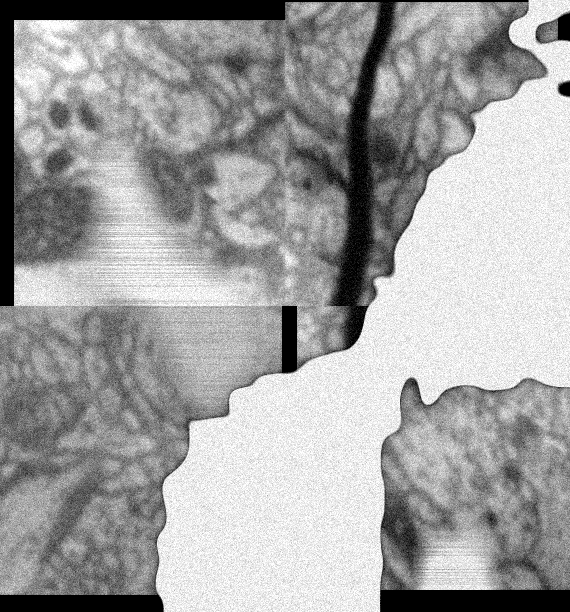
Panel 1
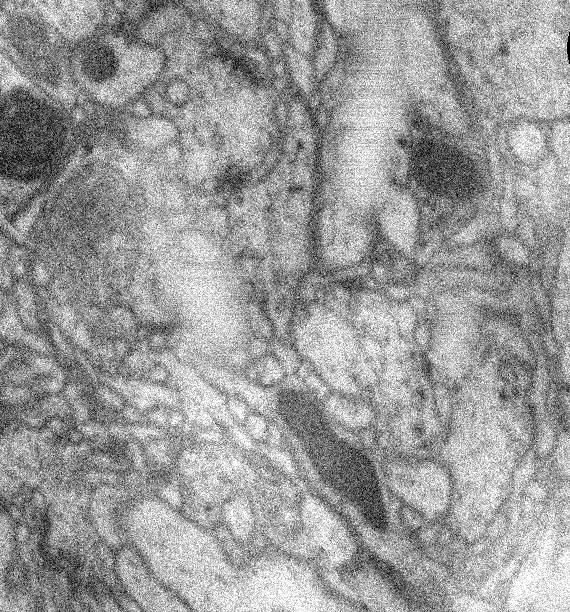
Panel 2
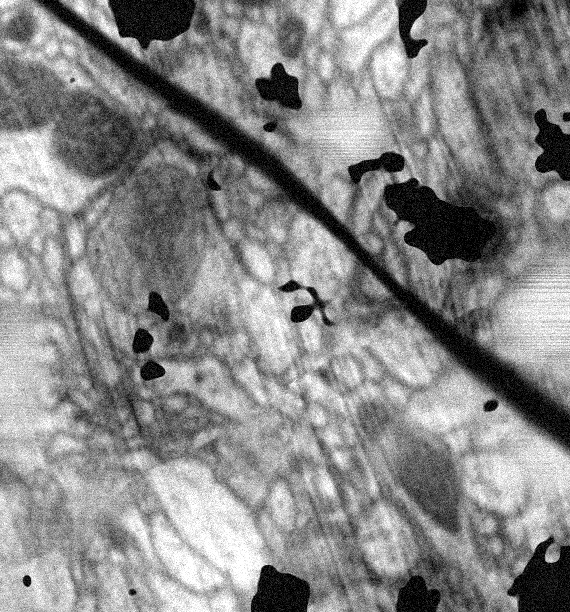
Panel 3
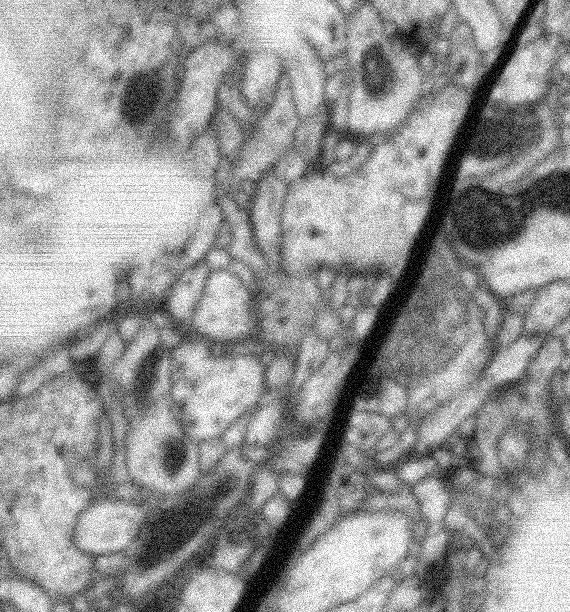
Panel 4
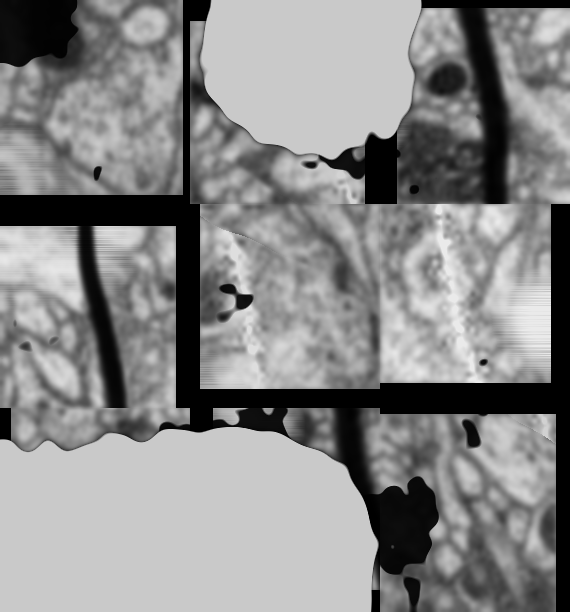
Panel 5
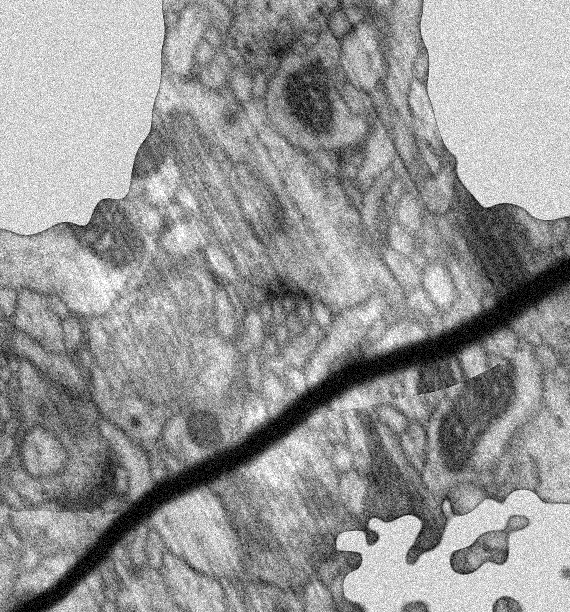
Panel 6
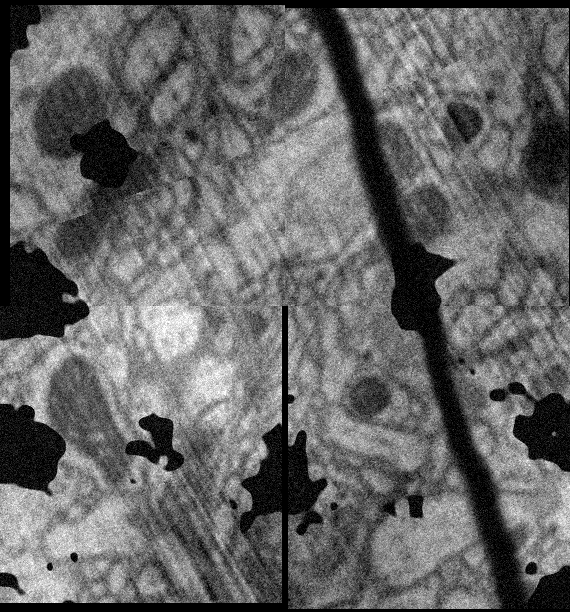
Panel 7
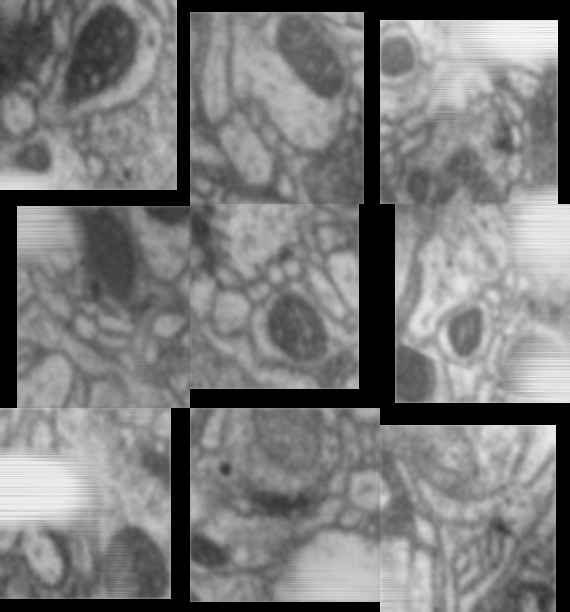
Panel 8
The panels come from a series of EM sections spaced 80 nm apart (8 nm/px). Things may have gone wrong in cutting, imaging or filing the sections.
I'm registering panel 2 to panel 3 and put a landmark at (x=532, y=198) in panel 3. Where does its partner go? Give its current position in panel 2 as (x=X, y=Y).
(x=493, y=137)

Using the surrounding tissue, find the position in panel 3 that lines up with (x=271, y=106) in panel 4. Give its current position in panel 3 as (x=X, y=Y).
(x=378, y=98)

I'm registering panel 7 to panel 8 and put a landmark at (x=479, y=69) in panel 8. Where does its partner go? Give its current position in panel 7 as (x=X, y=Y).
(x=273, y=400)

